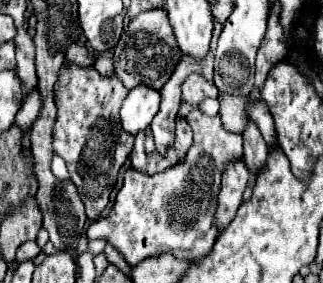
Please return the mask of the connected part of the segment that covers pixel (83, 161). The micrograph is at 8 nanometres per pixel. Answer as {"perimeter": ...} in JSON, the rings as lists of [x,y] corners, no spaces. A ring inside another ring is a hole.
{"perimeter":[[[70,65],[70,69],[60,69],[54,93],[58,107],[54,125],[54,153],[66,161],[70,179],[78,187],[78,193],[86,205],[88,219],[98,219],[108,205],[118,171],[134,147],[134,135],[126,133],[120,123],[120,107],[128,95],[128,89],[116,75],[104,77],[94,67],[82,69]]]}

